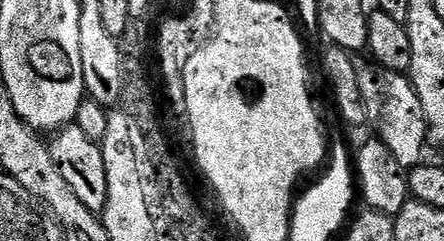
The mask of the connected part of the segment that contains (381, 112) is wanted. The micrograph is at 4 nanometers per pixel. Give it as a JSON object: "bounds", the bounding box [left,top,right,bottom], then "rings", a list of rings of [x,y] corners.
{"bounds":[357,64,428,168],"rings":[[[375,64],[357,65],[358,88],[362,92],[362,100],[366,104],[366,112],[371,129],[376,129],[379,141],[390,148],[390,156],[398,160],[405,168],[421,165],[420,158],[428,146],[428,125],[426,112],[422,112],[422,100],[418,100],[418,92],[414,92],[412,80],[407,74],[390,72],[390,68],[382,68]]]}

